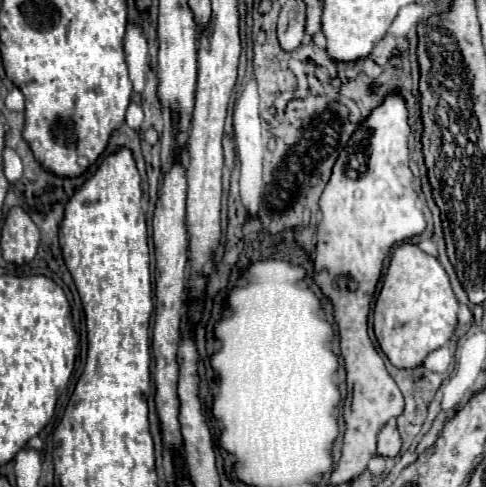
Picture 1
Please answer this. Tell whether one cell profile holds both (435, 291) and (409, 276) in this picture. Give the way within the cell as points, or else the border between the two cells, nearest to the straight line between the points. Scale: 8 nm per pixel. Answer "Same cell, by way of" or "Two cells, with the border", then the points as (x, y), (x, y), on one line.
Same cell, by way of (423, 280)

